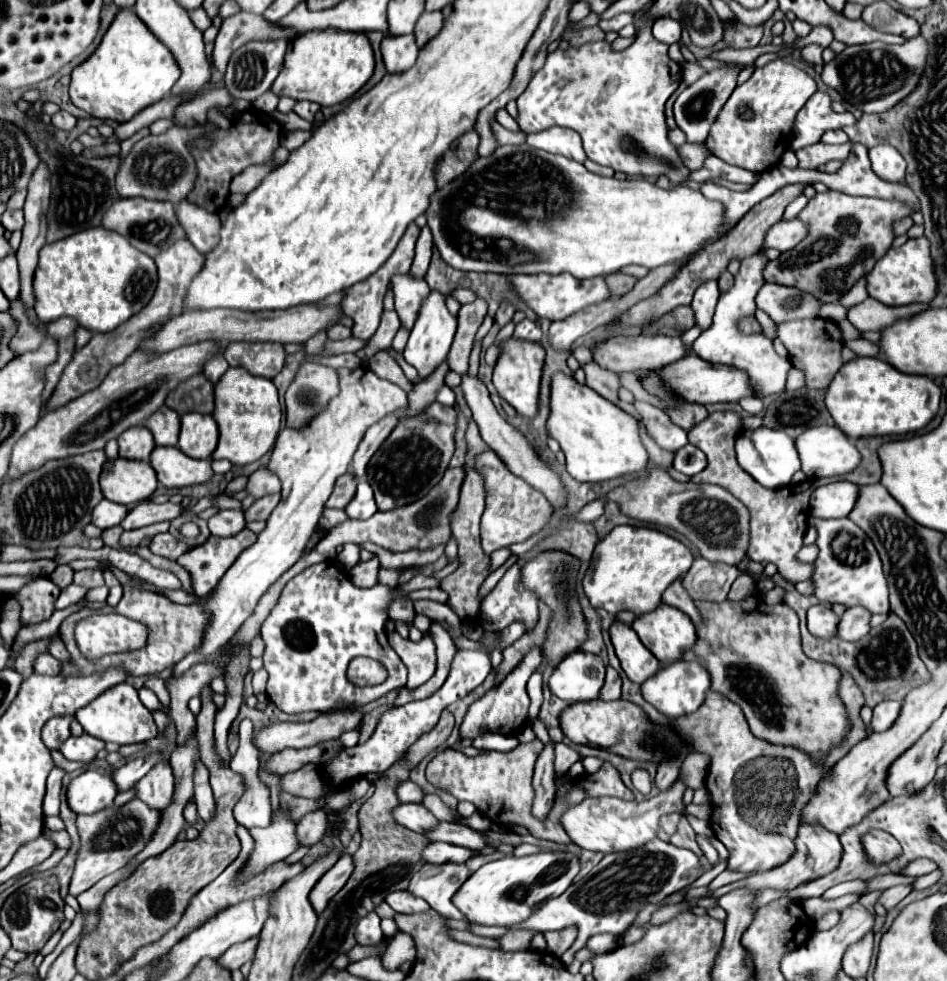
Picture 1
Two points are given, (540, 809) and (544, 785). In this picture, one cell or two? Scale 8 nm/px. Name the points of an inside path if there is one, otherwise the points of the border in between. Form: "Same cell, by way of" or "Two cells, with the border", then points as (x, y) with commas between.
Same cell, by way of (546, 796)

